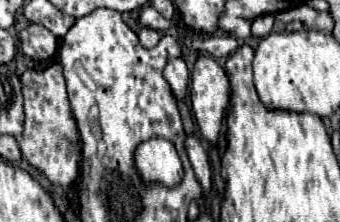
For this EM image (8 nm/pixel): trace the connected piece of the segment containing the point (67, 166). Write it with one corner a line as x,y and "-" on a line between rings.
55,62
41,72
27,70
21,76
21,82
25,96
25,130
21,138
17,138
21,154
31,166
43,172
51,184
69,186
77,178
79,152
73,138
79,138
79,134
75,128
75,120
71,116
71,106
63,80
63,68
59,62

